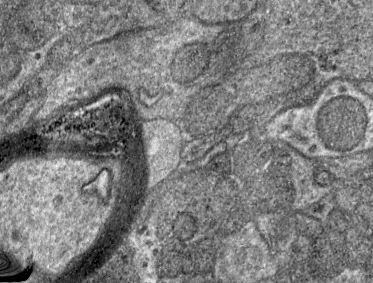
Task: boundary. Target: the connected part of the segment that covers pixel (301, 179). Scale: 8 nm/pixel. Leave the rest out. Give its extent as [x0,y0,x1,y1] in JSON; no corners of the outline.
[272,142,332,212]

